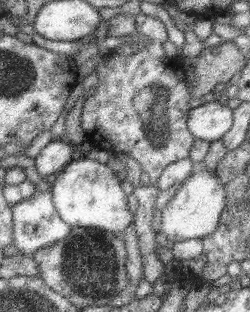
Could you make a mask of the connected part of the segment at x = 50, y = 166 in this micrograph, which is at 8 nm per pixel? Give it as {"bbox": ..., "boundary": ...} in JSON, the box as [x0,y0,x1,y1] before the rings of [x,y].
{"bbox":[35,138,77,178],"boundary":[[[66,138],[53,139],[35,160],[38,172],[43,178],[55,172],[62,172],[73,160],[73,154],[77,146],[70,143]]]}

